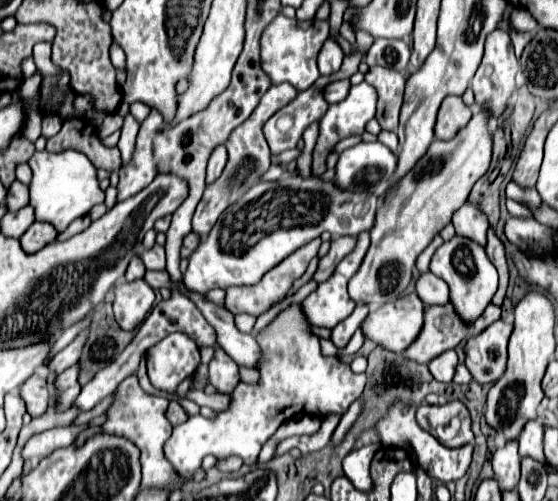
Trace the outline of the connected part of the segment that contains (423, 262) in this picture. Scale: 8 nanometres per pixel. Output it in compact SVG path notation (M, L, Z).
M433 238L433 242L419 254L419 258L417 258L417 268L419 268L419 272L427 272L427 270L429 270L431 256L435 254L435 250L437 250L441 244L443 244L441 238Z

